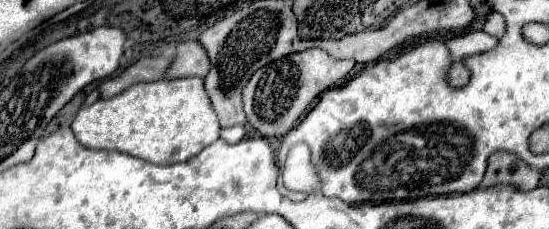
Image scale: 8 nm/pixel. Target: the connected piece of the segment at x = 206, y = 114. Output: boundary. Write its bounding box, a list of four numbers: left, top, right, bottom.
[71,77,219,165]

